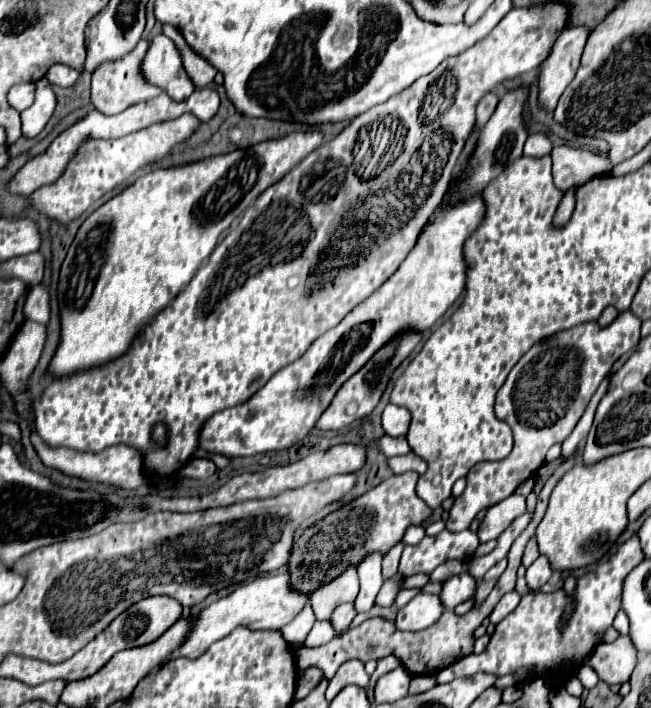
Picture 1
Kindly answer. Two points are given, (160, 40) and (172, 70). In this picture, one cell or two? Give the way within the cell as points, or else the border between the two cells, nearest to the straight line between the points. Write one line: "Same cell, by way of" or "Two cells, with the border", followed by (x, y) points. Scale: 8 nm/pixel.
Same cell, by way of (170, 51)

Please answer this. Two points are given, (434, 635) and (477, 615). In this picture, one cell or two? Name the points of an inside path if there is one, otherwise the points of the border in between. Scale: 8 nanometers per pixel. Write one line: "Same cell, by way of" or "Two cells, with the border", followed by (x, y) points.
Same cell, by way of (436, 642), (454, 640)

